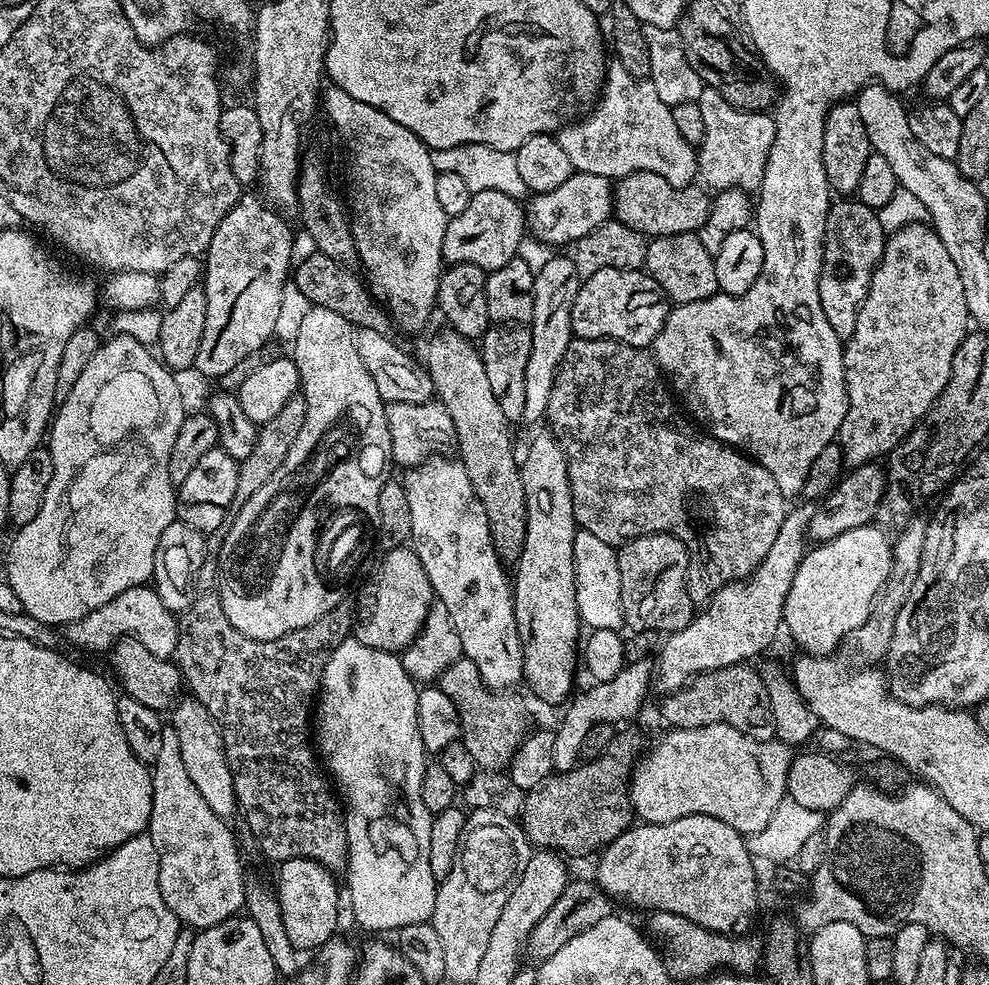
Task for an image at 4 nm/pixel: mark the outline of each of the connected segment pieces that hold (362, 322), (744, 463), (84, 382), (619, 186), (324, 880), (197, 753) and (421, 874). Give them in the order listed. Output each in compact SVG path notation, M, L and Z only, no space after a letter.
M317 251L294 268L294 282L312 306L342 314L342 318L346 318L346 322L350 322L353 329L365 328L384 332L387 324L390 324L389 313L382 307L381 301L372 295L367 283L361 277L359 280L356 275L353 269L344 268L334 262L334 258L326 258L326 254Z
M574 338L556 371L546 424L566 454L577 525L613 546L641 535L645 528L671 532L688 551L688 593L693 605L707 605L722 586L751 577L770 554L782 519L778 482L757 460L715 440L681 411L651 351L617 340Z
M112 334L109 337L109 340L107 337L101 343L94 358L90 358L86 370L82 370L78 382L74 382L72 389L67 392L65 400L68 401L64 405L61 403L55 409L54 419L46 436L46 447L54 462L54 478L50 478L50 486L46 486L46 498L38 518L34 518L34 522L19 525L17 532L20 533L13 538L12 545L8 548L7 584L12 587L14 594L18 594L25 613L51 626L70 625L76 620L86 618L90 610L98 610L98 606L106 606L110 598L118 598L118 594L126 590L147 585L152 580L162 530L166 530L166 526L170 526L170 522L177 519L176 488L170 482L170 450L174 450L174 438L178 438L178 430L186 415L180 384L175 380L177 377L161 363L157 353L149 345L134 342L134 338L129 336Z
M635 172L624 176L615 185L612 194L614 218L618 223L630 226L630 230L638 230L646 238L687 232L699 233L710 214L712 201L703 187L696 187L670 186L666 178L649 172Z
M290 858L289 860L279 861L276 872L276 884L274 891L276 900L280 904L280 917L282 926L286 926L286 935L297 950L313 948L319 950L337 935L336 927L340 924L340 904L342 908L342 892L336 889L337 877L323 868L318 862L308 858Z
M195 698L187 699L177 699L170 712L170 717L172 716L170 726L174 734L178 734L178 746L182 749L182 766L186 766L186 774L190 774L190 782L194 782L198 794L202 794L206 806L210 806L210 810L214 810L216 816L229 818L228 816L233 815L235 817L238 805L234 778L226 758L222 734L214 718L210 718L206 706L202 706L202 702L198 702Z
M354 638L343 640L332 651L332 657L324 667L324 677L320 679L318 693L318 712L320 708L320 721L314 724L314 744L322 757L322 764L330 773L331 779L336 779L335 787L338 789L339 799L342 801L344 813L344 829L346 830L346 842L348 843L348 892L346 888L346 904L352 907L352 916L365 928L368 934L384 934L380 932L392 932L410 926L411 924L426 924L431 921L438 881L430 870L430 826L432 825L433 813L426 810L422 802L422 774L426 767L426 753L422 746L422 734L418 734L418 691L417 681L402 666L399 655L394 652L374 650L370 646L362 646Z

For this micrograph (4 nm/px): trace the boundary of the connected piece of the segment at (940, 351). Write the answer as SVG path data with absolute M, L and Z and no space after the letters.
M922 223L907 224L899 228L897 232L891 233L885 239L880 265L872 275L868 297L864 299L858 310L858 323L854 326L854 334L850 334L850 338L844 344L844 385L848 387L848 409L846 418L842 418L838 443L844 454L845 465L849 469L867 464L873 458L887 457L889 452L895 450L915 430L920 419L934 406L942 390L946 390L946 382L950 382L950 374L954 366L954 354L958 354L958 346L964 341L969 331L970 317L966 310L966 294L962 290L962 278L958 278L958 266L954 266L954 258L950 258L950 253L946 251L946 246L942 246L936 231L927 223Z

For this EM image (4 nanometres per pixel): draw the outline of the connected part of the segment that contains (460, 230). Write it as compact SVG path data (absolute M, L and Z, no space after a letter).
M502 190L474 192L470 198L470 206L466 206L462 214L451 217L446 226L446 234L442 238L442 254L445 261L448 264L470 262L486 273L498 270L498 266L506 266L506 262L513 260L521 251L520 243L524 240L524 232L526 236L526 212L520 203L517 197L502 194Z

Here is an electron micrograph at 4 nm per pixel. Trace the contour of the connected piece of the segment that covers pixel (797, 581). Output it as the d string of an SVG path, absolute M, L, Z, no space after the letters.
M875 523L858 526L854 530L846 530L846 534L838 534L838 538L825 540L809 547L805 551L802 562L798 566L798 574L794 574L794 582L790 582L790 594L786 594L783 627L792 635L794 643L800 647L801 653L809 656L832 656L839 644L845 643L846 637L870 615L874 606L874 598L878 590L886 582L886 574L890 574L893 541Z

